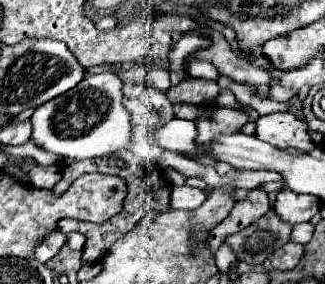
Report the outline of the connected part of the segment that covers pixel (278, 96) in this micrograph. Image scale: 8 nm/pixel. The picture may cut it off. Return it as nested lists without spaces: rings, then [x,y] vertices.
[[[274,83],[272,87],[270,87],[270,93],[268,93],[268,99],[272,99],[272,101],[290,101],[294,97],[294,93],[290,91],[290,89],[284,89],[282,85],[278,85],[278,83]]]

